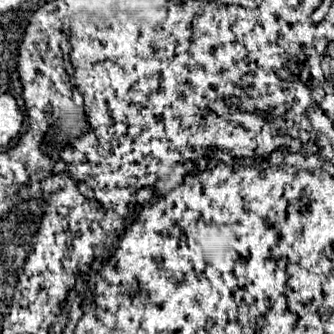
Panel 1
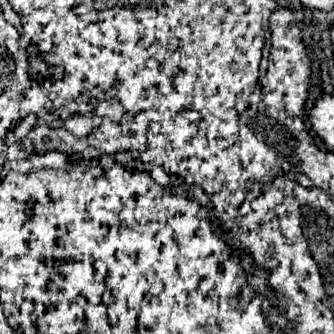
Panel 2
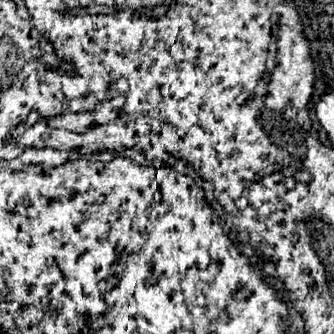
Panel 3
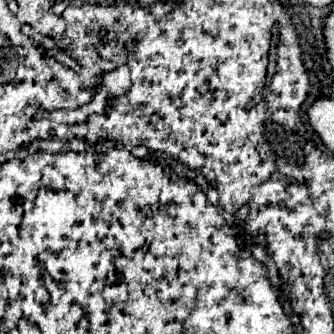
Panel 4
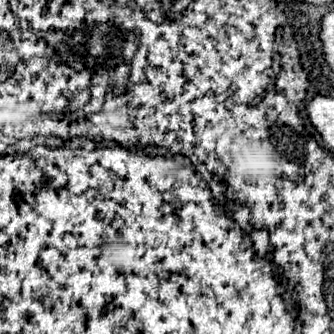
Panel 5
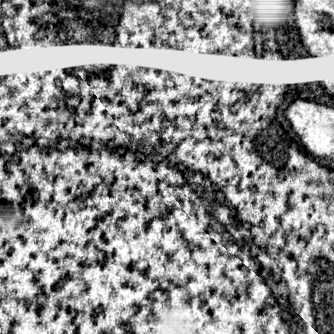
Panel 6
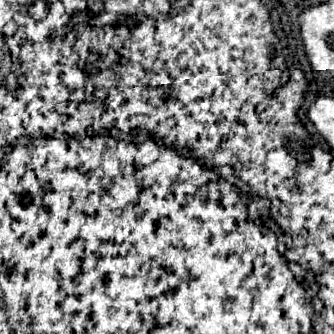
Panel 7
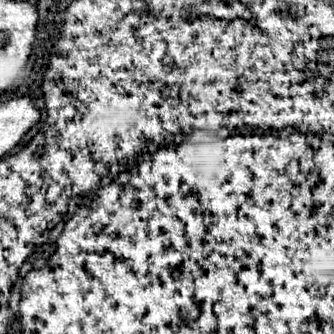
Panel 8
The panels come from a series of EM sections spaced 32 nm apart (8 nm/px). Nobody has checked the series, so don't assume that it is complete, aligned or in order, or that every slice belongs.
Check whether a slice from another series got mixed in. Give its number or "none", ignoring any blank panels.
none

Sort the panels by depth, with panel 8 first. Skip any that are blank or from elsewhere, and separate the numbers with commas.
8, 7, 6, 5, 4, 3, 2, 1

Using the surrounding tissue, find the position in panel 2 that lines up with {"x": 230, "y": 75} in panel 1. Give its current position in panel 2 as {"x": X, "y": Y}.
{"x": 106, "y": 82}

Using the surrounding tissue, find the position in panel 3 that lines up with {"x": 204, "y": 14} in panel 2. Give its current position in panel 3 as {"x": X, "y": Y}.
{"x": 208, "y": 5}

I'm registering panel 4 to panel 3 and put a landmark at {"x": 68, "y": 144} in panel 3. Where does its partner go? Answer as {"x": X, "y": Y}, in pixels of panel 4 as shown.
{"x": 71, "y": 139}

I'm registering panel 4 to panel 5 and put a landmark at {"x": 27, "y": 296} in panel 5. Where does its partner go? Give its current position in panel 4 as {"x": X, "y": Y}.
{"x": 26, "y": 296}

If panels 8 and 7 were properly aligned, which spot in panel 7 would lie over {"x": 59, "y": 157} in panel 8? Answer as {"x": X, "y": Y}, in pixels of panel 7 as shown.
{"x": 282, "y": 157}

